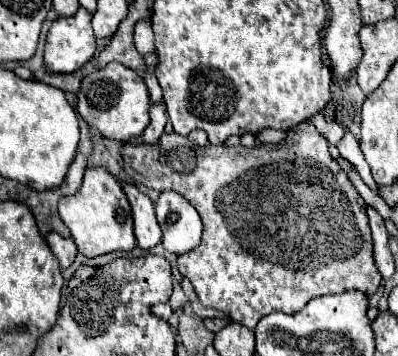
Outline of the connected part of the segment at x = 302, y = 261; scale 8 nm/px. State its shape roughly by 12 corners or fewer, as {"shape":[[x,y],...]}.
{"shape":[[311,120],[278,145],[163,134],[123,168],[203,220],[177,264],[255,328],[381,274]]}

